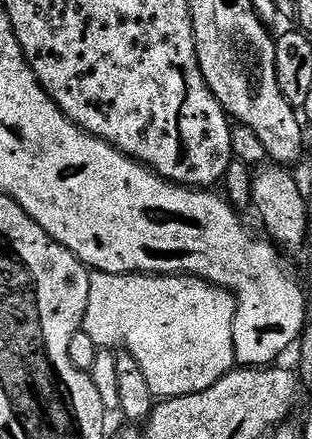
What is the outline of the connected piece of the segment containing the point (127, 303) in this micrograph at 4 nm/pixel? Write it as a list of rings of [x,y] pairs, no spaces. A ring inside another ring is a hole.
[[[94,271],[82,330],[101,344],[102,323],[119,323],[129,351],[159,400],[200,393],[235,370],[236,305],[229,291],[194,275],[113,275]]]

